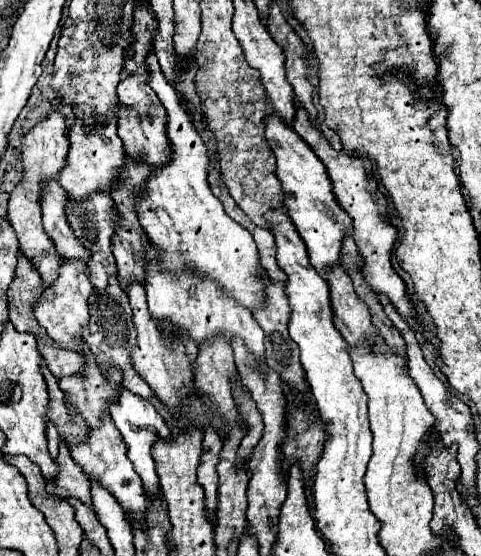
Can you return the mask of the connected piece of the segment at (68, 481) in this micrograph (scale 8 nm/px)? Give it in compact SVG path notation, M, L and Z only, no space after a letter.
M63 444L59 448L59 478L55 482L55 494L57 496L71 496L77 500L83 500L85 506L93 508L93 500L91 500L91 482L83 476L83 472L79 472L79 466L71 460L69 448Z

